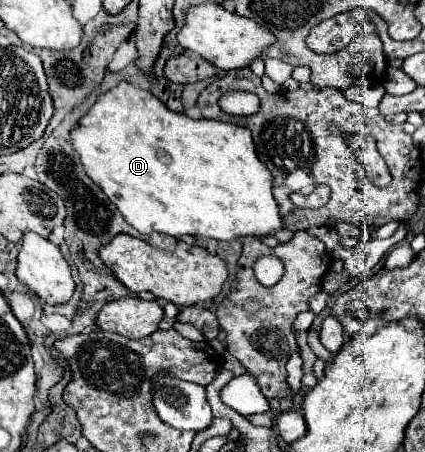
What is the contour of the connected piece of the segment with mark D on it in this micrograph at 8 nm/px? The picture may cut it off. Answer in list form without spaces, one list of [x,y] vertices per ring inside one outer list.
[[[121,82],[119,86],[115,86],[113,90],[101,94],[97,98],[93,108],[79,120],[79,124],[71,132],[71,142],[73,142],[73,148],[81,156],[81,162],[83,162],[83,168],[85,168],[87,176],[91,176],[91,180],[95,180],[95,184],[101,186],[101,190],[119,208],[119,212],[125,216],[125,220],[133,228],[137,228],[141,234],[161,232],[161,234],[169,234],[169,236],[175,236],[175,238],[191,234],[191,236],[203,236],[203,238],[215,238],[215,240],[227,240],[229,242],[229,240],[241,238],[241,236],[271,236],[277,230],[285,228],[285,222],[283,222],[283,216],[279,212],[279,206],[277,206],[277,202],[275,202],[275,198],[271,194],[273,176],[267,170],[267,166],[257,158],[255,144],[253,144],[253,138],[251,138],[251,130],[247,130],[243,126],[235,126],[235,124],[219,122],[219,120],[191,120],[185,114],[171,112],[151,92],[145,92],[145,90],[135,88],[135,86],[127,84],[127,82]]]

